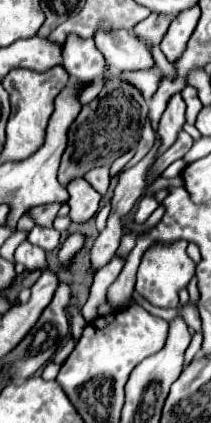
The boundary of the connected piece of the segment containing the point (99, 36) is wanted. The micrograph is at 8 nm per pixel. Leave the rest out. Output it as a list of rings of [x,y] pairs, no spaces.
[[[97,29],[93,35],[97,49],[105,55],[107,65],[113,73],[147,69],[153,65],[151,53],[135,41],[127,29]]]

